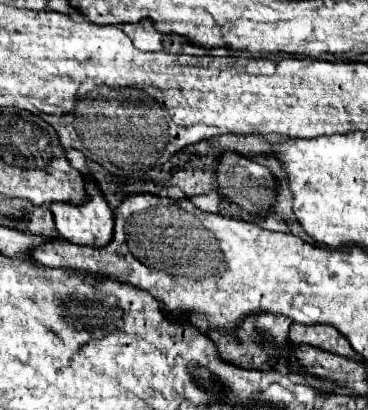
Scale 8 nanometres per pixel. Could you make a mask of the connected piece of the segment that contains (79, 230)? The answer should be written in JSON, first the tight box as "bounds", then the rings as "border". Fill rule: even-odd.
{"bounds":[49,178,113,248],"border":[[[87,178],[89,202],[85,206],[69,206],[53,202],[49,208],[55,216],[57,232],[63,240],[91,248],[105,248],[113,240],[113,210],[101,196],[97,184]]]}

